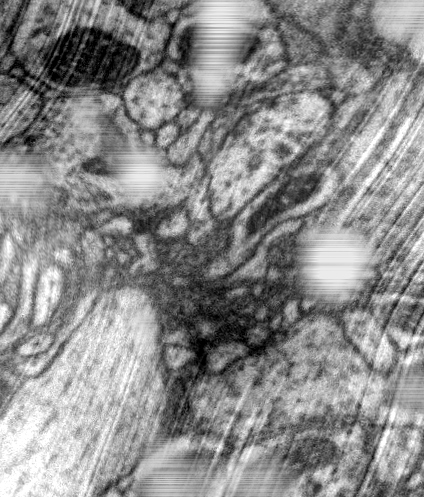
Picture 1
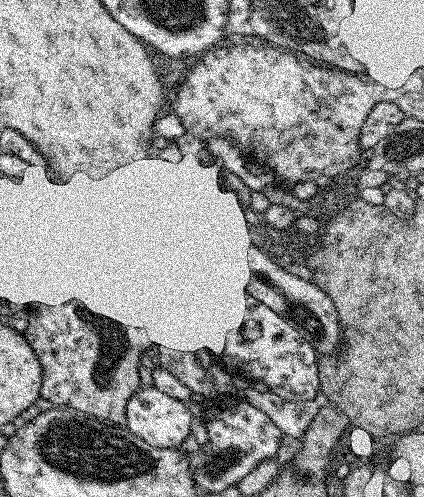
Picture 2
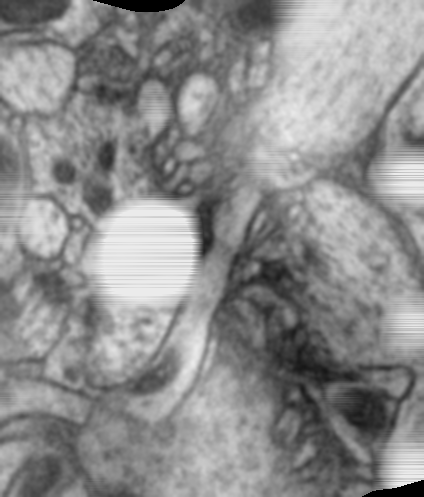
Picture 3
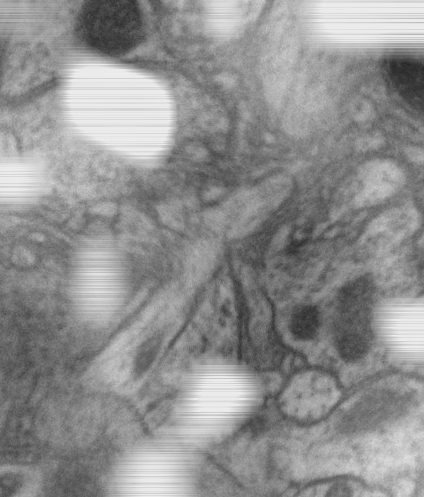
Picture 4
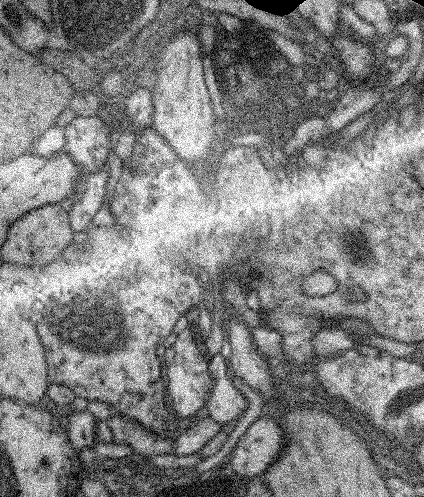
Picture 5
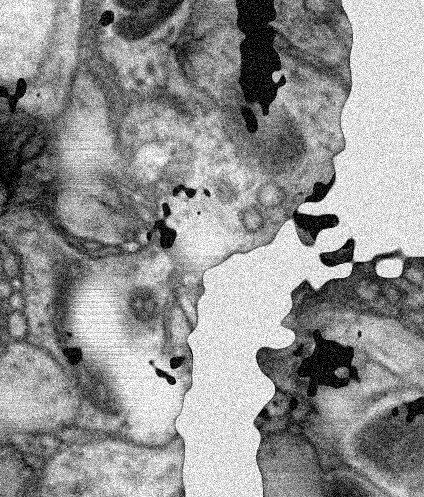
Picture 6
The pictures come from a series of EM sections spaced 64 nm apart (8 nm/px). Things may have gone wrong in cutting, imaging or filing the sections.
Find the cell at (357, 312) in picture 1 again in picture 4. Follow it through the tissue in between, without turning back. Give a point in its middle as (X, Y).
(4, 148)

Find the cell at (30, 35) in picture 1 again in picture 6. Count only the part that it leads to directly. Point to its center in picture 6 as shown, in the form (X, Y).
(106, 477)

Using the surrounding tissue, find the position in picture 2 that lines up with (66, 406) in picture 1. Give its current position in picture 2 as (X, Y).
(50, 84)

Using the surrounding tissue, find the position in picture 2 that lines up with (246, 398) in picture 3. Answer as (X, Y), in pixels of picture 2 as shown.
(362, 245)

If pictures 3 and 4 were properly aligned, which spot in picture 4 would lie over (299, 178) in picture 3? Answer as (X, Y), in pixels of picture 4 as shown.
(240, 142)

